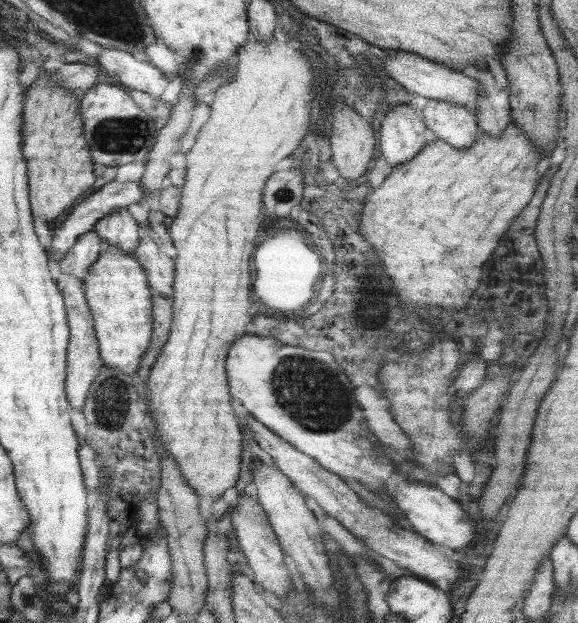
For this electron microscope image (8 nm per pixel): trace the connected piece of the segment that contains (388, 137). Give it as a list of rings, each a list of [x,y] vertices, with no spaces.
[[[399,103],[389,109],[379,125],[379,153],[389,166],[411,161],[425,144],[425,126],[422,112],[415,112],[411,105]]]

